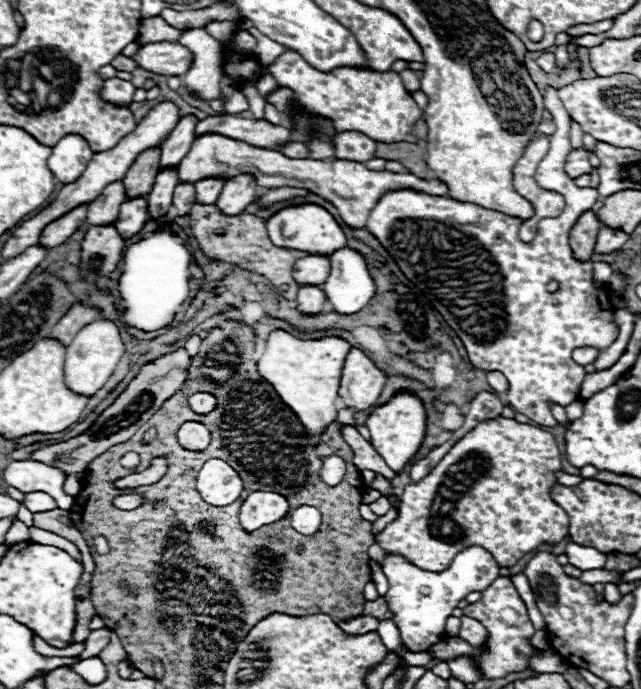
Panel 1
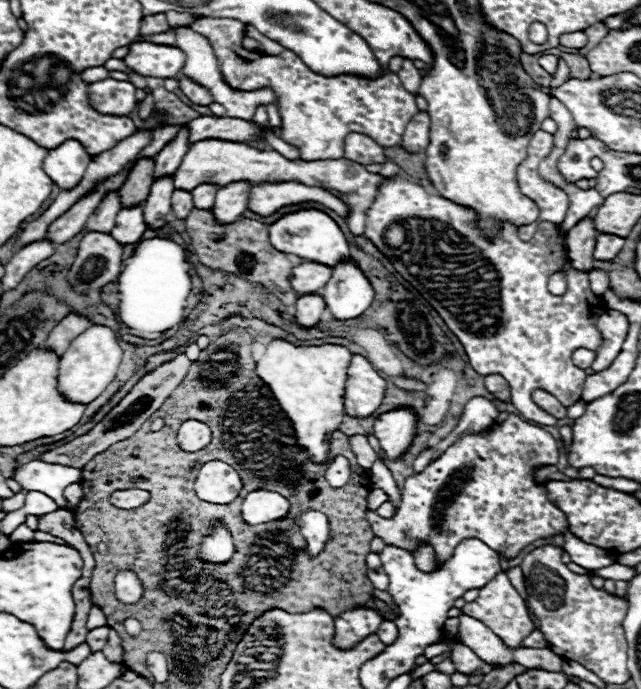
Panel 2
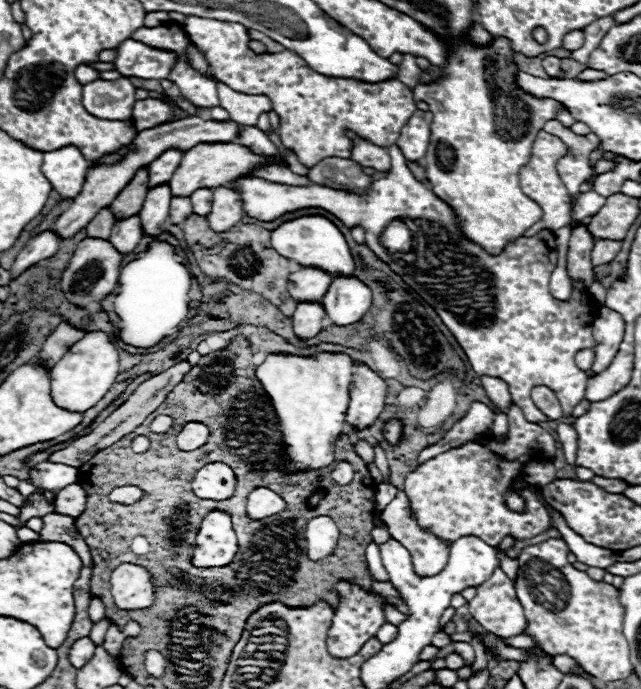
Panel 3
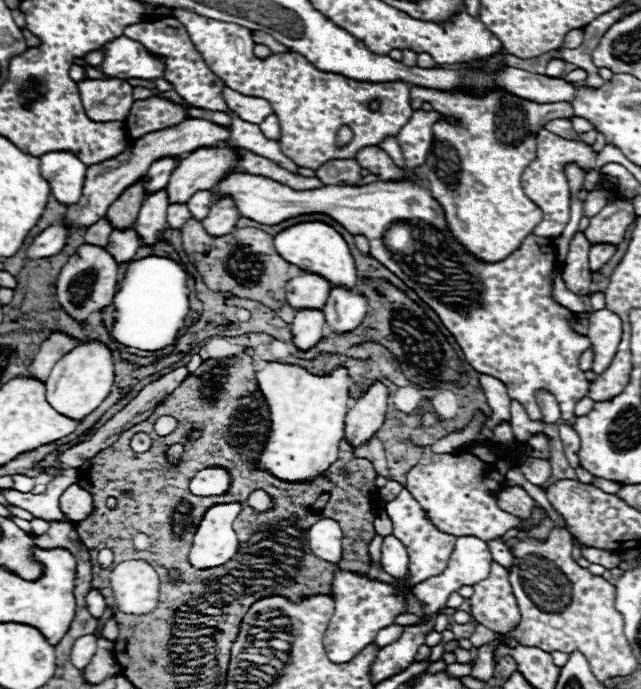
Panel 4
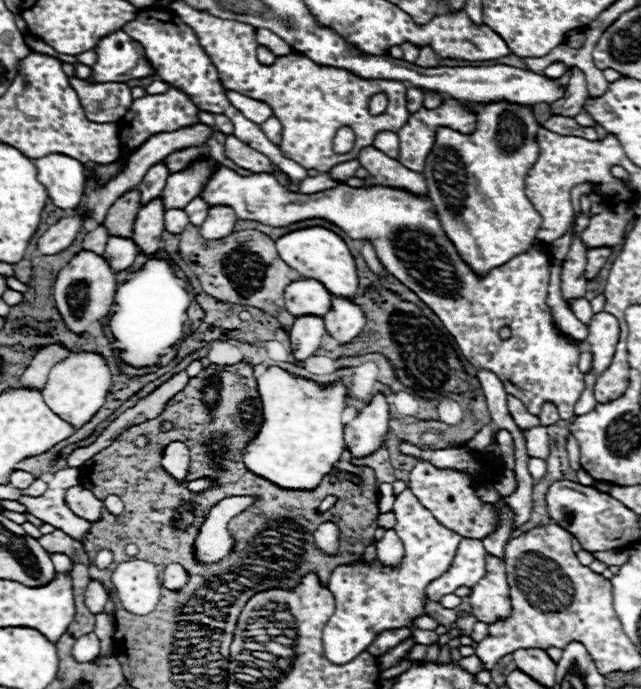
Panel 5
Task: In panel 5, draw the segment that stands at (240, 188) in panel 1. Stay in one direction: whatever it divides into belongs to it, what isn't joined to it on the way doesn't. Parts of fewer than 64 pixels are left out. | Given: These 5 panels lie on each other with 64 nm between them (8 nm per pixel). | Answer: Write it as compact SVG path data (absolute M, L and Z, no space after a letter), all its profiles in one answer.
M214 206L208 210L206 222L200 226L200 234L206 240L218 240L234 232L236 214L230 206Z

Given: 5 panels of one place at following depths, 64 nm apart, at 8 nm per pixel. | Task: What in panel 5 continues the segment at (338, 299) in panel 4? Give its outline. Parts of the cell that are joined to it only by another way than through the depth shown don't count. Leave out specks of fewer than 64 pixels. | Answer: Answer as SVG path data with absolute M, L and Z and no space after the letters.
M332 296L332 306L328 314L324 314L324 326L334 340L338 340L340 344L350 342L362 332L364 322L364 312L354 300Z

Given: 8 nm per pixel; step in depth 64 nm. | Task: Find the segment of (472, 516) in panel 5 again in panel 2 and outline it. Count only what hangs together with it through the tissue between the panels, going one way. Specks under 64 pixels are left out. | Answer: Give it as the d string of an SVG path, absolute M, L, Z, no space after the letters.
M510 414L504 422L492 424L478 434L468 434L452 444L436 462L432 462L424 472L408 476L402 488L402 504L394 518L378 518L368 510L366 518L378 538L386 544L400 546L410 554L416 552L418 544L430 544L436 552L436 562L442 566L454 552L454 548L464 538L480 538L486 546L492 546L506 560L516 558L528 544L538 538L548 538L564 534L568 530L568 520L560 508L556 508L546 494L546 482L534 478L534 470L540 466L558 464L558 444L550 432L536 424L520 420Z

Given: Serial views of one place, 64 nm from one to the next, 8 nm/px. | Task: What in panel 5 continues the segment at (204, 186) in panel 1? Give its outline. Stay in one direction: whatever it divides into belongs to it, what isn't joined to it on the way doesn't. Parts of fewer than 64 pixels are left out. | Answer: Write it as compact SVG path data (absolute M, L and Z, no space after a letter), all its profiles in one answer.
M196 196L186 208L186 214L188 214L188 218L190 218L190 222L192 224L196 224L196 226L200 226L202 222L204 222L204 218L208 216L208 210L210 210L210 206L206 204L206 200L202 198L202 196Z

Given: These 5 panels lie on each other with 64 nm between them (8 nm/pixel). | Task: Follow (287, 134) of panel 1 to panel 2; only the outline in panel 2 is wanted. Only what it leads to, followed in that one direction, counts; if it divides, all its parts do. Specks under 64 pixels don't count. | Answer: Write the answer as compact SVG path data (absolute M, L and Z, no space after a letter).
M200 116L188 122L190 144L206 138L220 138L230 142L256 142L264 138L264 130L254 122L244 122L240 118L216 118L216 116Z

